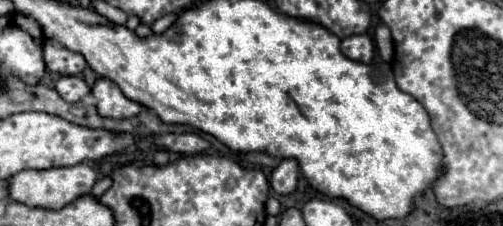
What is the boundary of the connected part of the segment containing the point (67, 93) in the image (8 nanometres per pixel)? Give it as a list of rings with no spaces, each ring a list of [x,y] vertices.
[[[73,75],[73,77],[61,77],[61,79],[55,83],[55,89],[57,89],[57,93],[59,93],[67,103],[77,103],[77,101],[81,101],[81,99],[89,93],[87,83],[85,83],[81,77],[77,77],[77,75]]]

